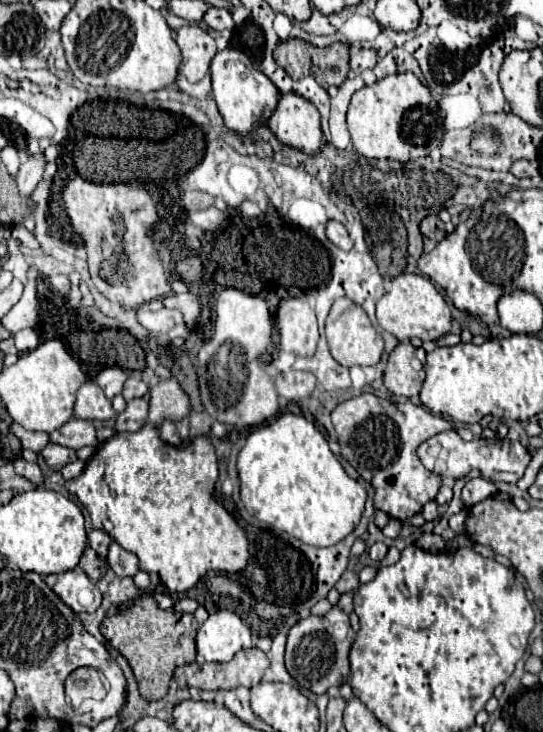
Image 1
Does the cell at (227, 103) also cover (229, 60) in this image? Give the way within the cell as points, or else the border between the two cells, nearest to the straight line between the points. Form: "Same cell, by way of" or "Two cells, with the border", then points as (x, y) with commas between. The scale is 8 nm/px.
Same cell, by way of (233, 82)

